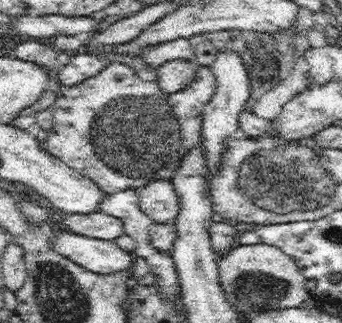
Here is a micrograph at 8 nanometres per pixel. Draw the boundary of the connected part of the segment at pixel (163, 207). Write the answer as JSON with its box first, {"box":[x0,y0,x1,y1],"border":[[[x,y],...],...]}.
{"box":[138,180,179,223],"border":[[[171,180],[147,183],[138,190],[139,206],[154,222],[175,223],[179,214],[179,197]]]}

